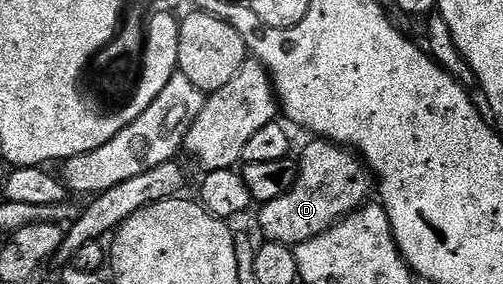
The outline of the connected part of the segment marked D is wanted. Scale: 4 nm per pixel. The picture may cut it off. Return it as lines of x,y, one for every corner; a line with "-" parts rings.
315,137
310,141
314,142
303,148
302,155
297,155
298,175
292,188
288,188
284,196
257,207
258,226
265,241
279,242
291,248
299,246
371,201
372,175
357,153
325,138

